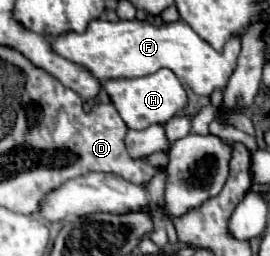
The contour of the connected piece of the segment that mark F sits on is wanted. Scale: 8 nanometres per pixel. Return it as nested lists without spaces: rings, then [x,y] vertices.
[[[94,19],[88,23],[84,33],[68,31],[52,39],[52,51],[66,57],[72,63],[78,63],[90,73],[104,81],[110,79],[124,79],[124,77],[144,77],[156,73],[162,67],[172,69],[184,85],[188,85],[196,95],[212,95],[216,89],[224,89],[230,75],[236,69],[236,61],[240,55],[240,39],[232,37],[222,53],[216,53],[206,41],[202,41],[190,25],[184,21],[176,23],[162,23],[156,27],[154,23],[146,21],[102,21]]]

